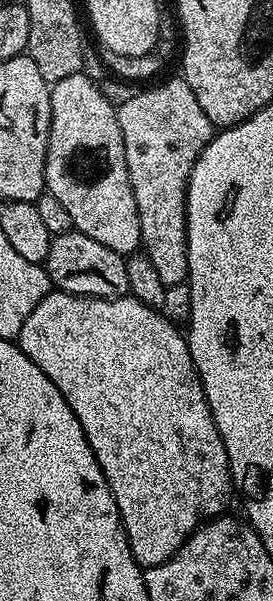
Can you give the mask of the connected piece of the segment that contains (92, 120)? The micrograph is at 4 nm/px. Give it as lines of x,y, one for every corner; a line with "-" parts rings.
78,72
61,82
50,85
51,125
45,154
46,191
69,213
74,231
109,246
124,258
140,251
141,222
137,214
137,202
133,198
133,186
129,182
129,170
125,162
125,142
121,138
121,126
117,108
102,94
98,83
87,74

